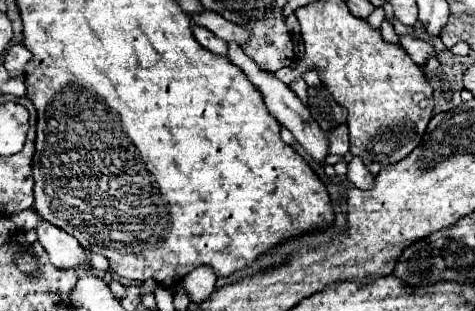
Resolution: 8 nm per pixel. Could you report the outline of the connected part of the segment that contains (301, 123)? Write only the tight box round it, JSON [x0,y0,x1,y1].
[226,45,328,163]

